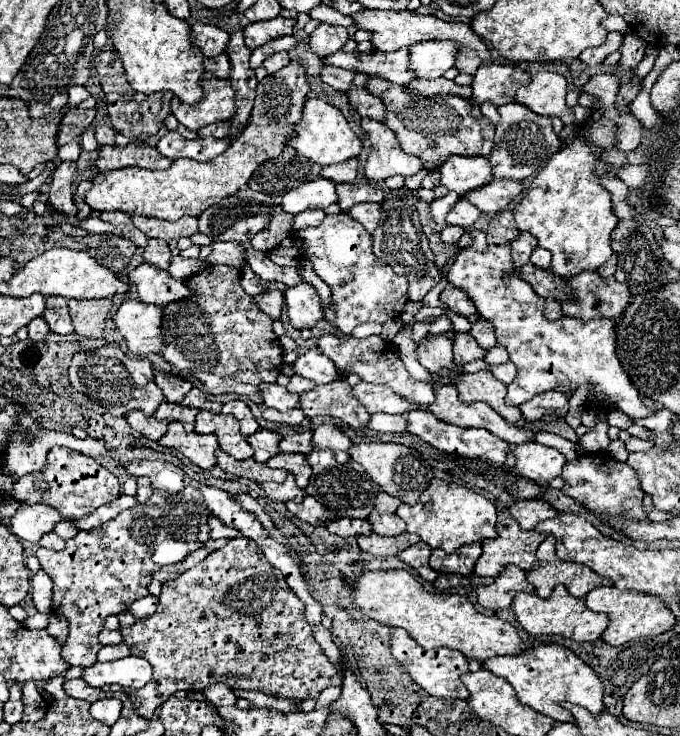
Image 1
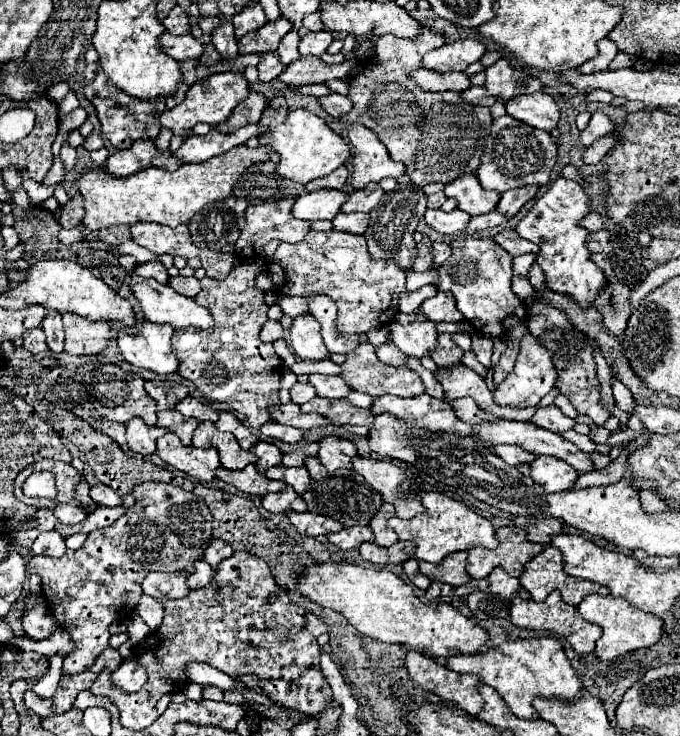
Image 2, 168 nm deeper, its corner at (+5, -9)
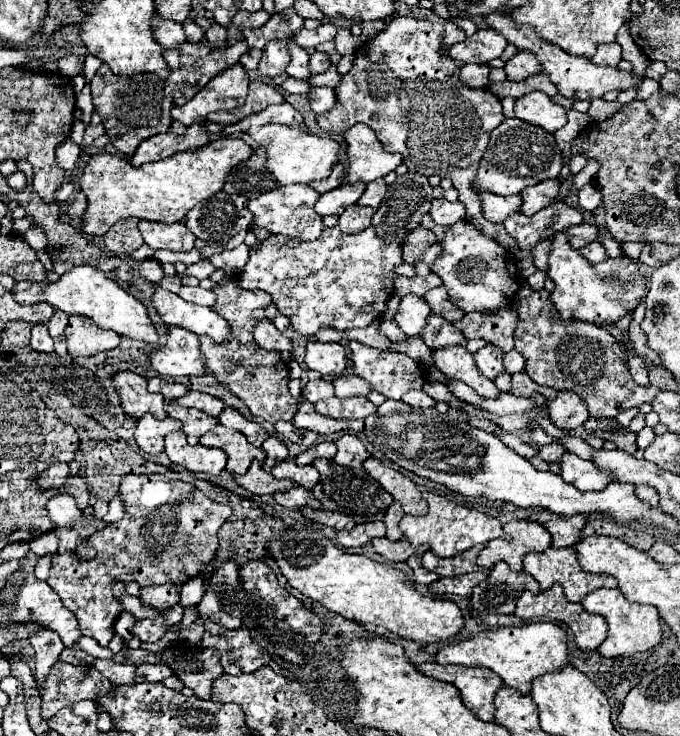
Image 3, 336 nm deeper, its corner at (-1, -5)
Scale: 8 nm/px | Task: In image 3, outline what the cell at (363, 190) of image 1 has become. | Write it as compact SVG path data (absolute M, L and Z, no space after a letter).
M375 179L371 183L367 183L365 187L365 193L361 195L361 199L357 201L359 205L369 205L369 207L379 207L383 197L385 197L385 191L387 191L387 185L383 179Z

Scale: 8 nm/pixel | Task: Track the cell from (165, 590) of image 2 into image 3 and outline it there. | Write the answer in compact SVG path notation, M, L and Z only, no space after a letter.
M163 583L163 585L147 585L141 587L141 601L145 605L153 605L159 611L167 611L179 603L179 585L177 583Z

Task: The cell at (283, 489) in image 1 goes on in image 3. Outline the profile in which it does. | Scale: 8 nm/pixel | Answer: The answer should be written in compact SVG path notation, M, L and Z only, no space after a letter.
M293 485L289 491L277 491L273 497L275 497L275 501L277 501L281 507L287 507L287 509L299 509L299 507L303 507L303 505L321 509L321 505L319 505L319 501L313 497L313 493L311 493L309 489L303 489L301 485Z

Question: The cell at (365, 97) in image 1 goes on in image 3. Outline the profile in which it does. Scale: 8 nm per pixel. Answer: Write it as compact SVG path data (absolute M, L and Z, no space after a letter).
M313 87L307 97L309 97L309 103L311 103L311 109L317 115L325 113L325 111L331 111L337 103L337 95L331 87Z

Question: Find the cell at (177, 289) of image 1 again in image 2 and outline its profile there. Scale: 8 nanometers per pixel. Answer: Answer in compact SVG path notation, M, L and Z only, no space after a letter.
M143 279L133 289L139 299L145 319L153 323L171 323L177 329L211 329L215 325L211 313L197 305L193 299L179 295L169 285L161 285L153 279Z

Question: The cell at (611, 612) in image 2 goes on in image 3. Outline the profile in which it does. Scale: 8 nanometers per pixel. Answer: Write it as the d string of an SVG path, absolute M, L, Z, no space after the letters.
M597 589L589 593L583 599L583 607L589 613L599 613L607 619L609 623L609 633L607 639L601 643L599 653L603 657L621 657L621 655L631 655L639 651L647 651L651 647L657 647L661 643L661 619L659 611L653 605L641 605L641 603L631 603L625 599L625 595L619 589Z

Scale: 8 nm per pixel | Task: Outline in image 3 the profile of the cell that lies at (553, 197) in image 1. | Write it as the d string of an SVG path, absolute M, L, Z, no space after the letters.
M557 231L551 241L553 243L549 253L549 277L555 283L551 301L561 313L561 319L579 319L595 325L615 323L621 315L633 311L639 305L645 293L645 279L633 265L632 259L622 255L593 264L569 245L565 231Z

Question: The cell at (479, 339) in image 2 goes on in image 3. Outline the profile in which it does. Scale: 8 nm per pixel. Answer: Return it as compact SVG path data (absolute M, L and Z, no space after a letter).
M485 345L483 349L479 349L475 353L475 363L479 367L479 371L489 377L489 379L495 379L499 373L503 373L503 351L495 345Z

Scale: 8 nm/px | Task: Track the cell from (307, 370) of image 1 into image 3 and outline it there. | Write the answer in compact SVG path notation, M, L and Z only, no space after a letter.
M341 375L333 385L335 385L335 395L339 399L353 395L367 395L371 391L371 385L367 385L367 381L363 381L363 377L359 375Z

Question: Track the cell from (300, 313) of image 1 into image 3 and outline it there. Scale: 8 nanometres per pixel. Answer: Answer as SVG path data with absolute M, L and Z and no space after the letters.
M317 339L307 343L305 363L311 371L319 371L321 375L327 373L341 373L345 369L345 347L341 343L321 343Z

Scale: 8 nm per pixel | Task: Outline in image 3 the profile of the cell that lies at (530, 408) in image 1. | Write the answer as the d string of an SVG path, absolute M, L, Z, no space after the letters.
M559 391L557 399L549 403L549 417L555 427L571 431L581 427L589 419L589 413L577 395L571 391Z

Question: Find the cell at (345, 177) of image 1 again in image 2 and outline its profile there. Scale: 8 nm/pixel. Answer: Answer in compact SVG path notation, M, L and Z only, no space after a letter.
M339 167L335 169L331 175L327 177L321 177L321 179L313 179L305 185L305 191L311 193L311 191L317 191L317 189L343 189L345 187L345 181L347 181L347 169L345 167Z

